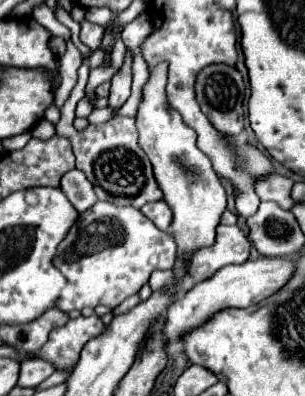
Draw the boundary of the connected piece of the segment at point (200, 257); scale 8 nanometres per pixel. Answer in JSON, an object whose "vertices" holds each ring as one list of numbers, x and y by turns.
{"vertices":[[218,226,216,228,216,242,210,248,196,250,188,262,188,276,194,282,202,282,216,274,220,268,228,264,242,264,248,260,250,242,238,226]]}

